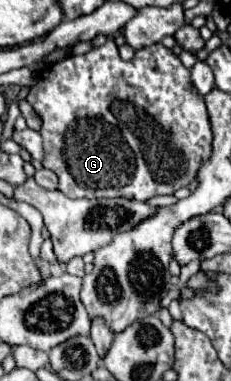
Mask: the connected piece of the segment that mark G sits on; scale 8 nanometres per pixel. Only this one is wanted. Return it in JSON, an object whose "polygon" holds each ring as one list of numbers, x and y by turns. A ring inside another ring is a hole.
{"polygon":[[109,39,103,47,91,49,85,55,69,55,69,57,53,63,51,67,45,67,39,73,35,85,31,87,31,91,27,95,27,101,33,105,33,109,41,117,41,137,43,137,43,151,45,151,45,157,41,163,45,169,51,169,57,175,57,179,59,179,57,189,63,195,67,195,69,199,77,199,77,197,87,197,87,199,125,197,125,199,147,201,147,199,157,197,157,195,173,195,177,189,191,185,195,181,201,165,211,157,213,133,211,133,211,123,209,123,203,95,195,89,195,85,191,81,191,71,181,63,179,55,175,55,171,49,167,49,161,43,135,51,135,57,131,61,123,61,119,57,119,51,117,51,117,45,113,39]]}

